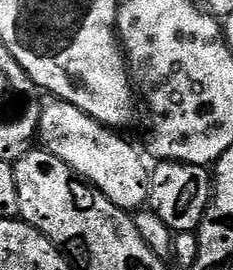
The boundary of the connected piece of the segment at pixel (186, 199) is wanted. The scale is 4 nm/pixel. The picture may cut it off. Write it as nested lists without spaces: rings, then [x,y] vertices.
[[[161,162],[156,167],[157,169],[154,167],[151,172],[148,203],[148,207],[153,208],[154,213],[149,212],[150,210],[138,211],[135,221],[142,238],[151,250],[158,254],[169,254],[174,251],[175,239],[174,233],[169,233],[169,228],[180,229],[180,224],[188,216],[195,215],[197,211],[198,215],[202,211],[203,204],[200,204],[200,200],[208,201],[211,196],[211,172],[208,167],[199,164]]]

